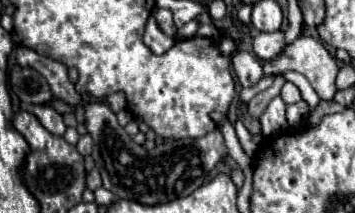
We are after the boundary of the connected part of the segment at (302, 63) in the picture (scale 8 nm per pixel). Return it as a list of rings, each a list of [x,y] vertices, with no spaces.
[[[301,35],[285,47],[281,55],[263,63],[263,75],[279,75],[285,71],[297,71],[309,79],[317,95],[331,101],[337,93],[335,77],[339,73],[337,59],[315,37]]]

